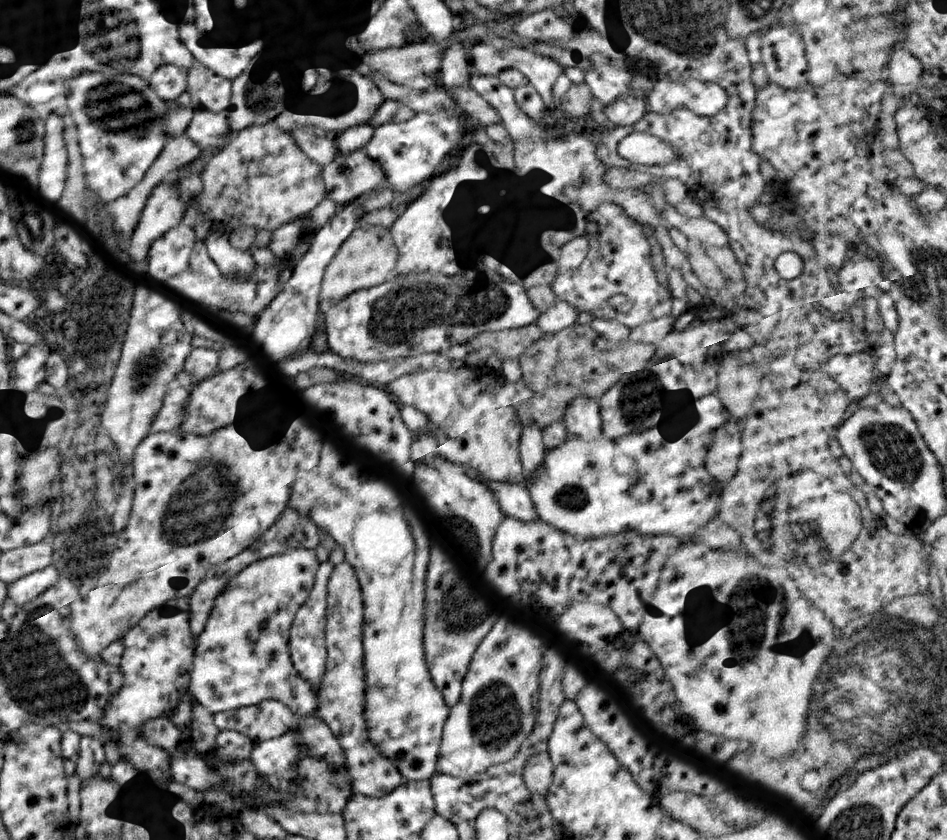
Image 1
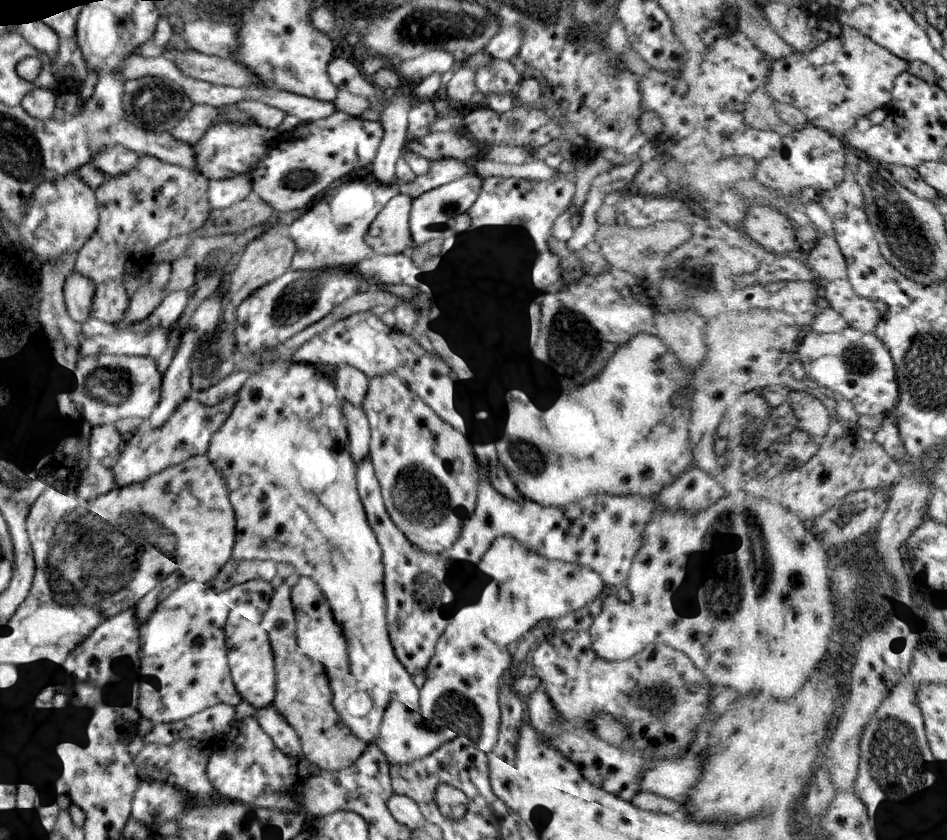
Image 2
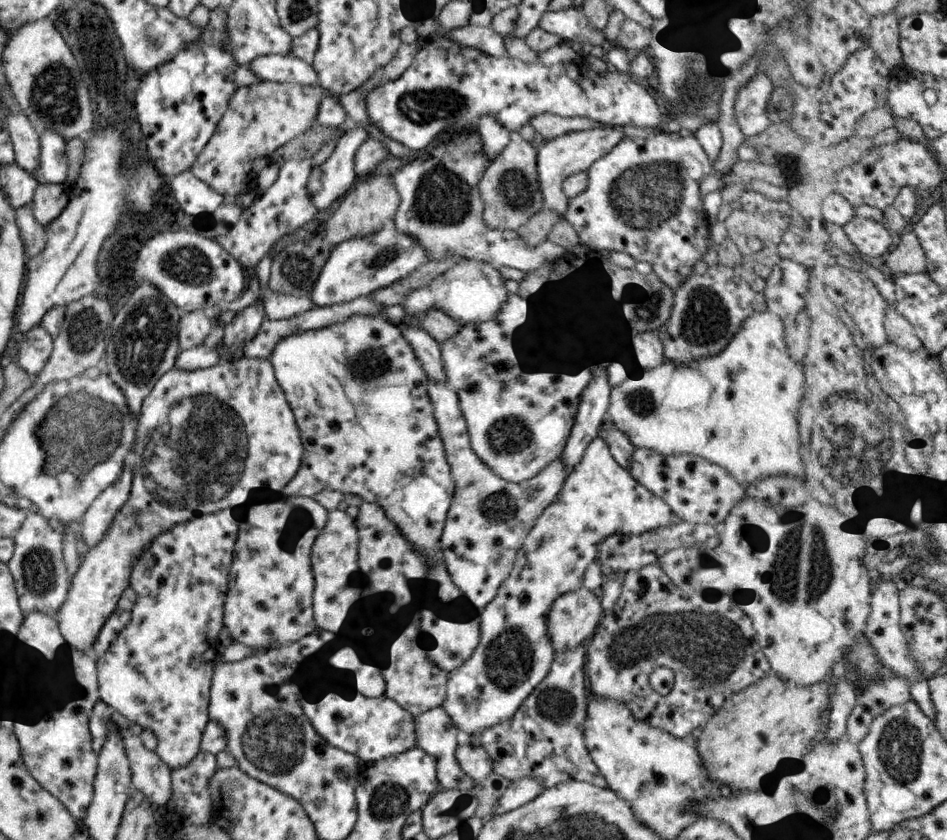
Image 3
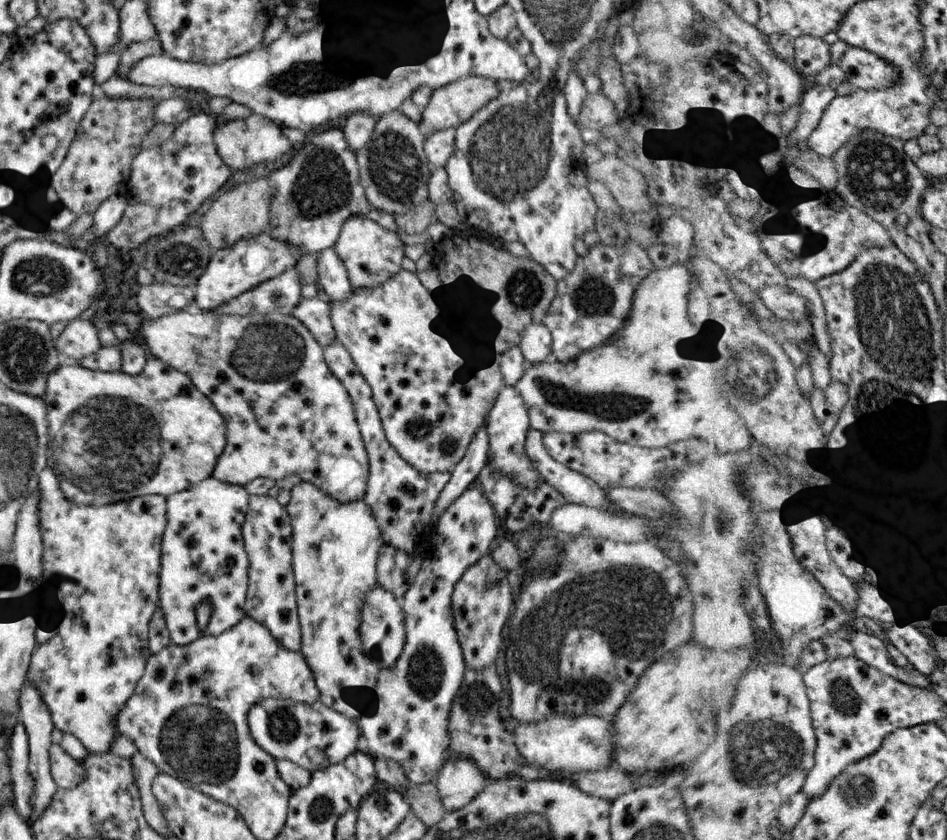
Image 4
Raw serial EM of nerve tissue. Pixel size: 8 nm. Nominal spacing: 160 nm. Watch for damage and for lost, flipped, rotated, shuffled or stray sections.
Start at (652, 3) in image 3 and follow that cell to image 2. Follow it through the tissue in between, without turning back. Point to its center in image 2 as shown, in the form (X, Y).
(504, 45)

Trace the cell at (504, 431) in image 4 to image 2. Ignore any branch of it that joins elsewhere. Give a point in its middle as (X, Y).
(458, 708)

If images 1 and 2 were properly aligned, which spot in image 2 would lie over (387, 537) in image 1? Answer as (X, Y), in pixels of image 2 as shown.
(331, 552)

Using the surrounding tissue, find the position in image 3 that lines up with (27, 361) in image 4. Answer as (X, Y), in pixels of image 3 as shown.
(148, 349)

